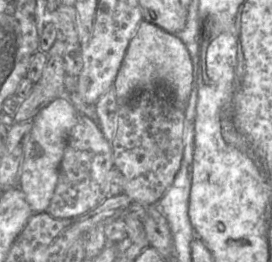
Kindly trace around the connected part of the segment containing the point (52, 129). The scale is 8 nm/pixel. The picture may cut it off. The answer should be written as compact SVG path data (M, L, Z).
M65 93L39 111L33 118L33 127L24 146L18 187L25 193L33 213L47 211L57 185L68 133L75 125L78 113L69 100L71 94Z

